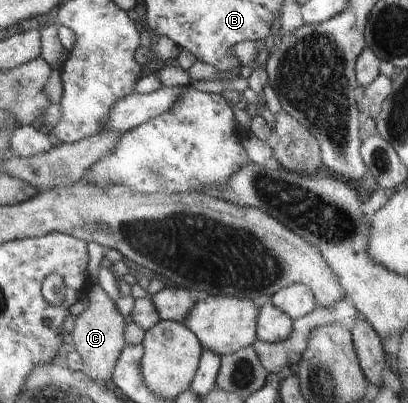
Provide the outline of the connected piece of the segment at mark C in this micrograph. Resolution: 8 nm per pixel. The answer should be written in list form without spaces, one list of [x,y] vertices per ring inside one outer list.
[[[98,284],[90,285],[86,299],[88,301],[87,311],[77,315],[71,333],[73,346],[83,358],[86,365],[85,373],[100,385],[106,385],[113,383],[113,374],[120,361],[121,352],[128,344],[125,341],[126,317],[117,311],[117,307],[113,305],[113,300]]]

